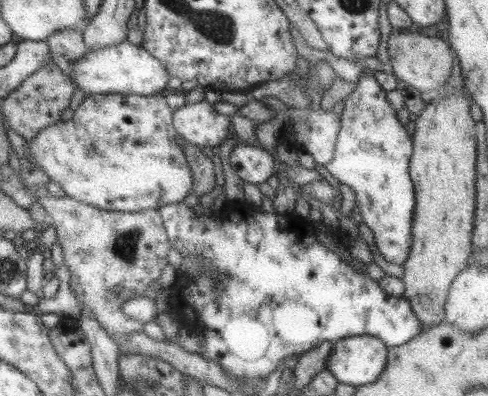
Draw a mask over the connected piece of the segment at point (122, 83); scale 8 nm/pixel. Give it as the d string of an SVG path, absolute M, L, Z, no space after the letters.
M127 40L117 45L107 45L103 49L90 49L73 62L73 72L69 81L85 94L135 94L149 96L165 92L169 75L155 57L149 55L139 45Z

